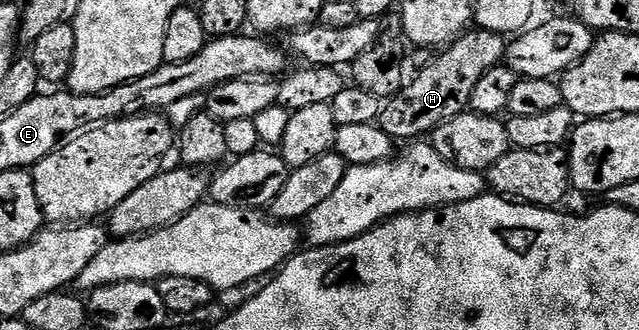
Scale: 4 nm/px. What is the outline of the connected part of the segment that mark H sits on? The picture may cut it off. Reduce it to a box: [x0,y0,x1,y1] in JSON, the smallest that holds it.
[377,28,507,140]

